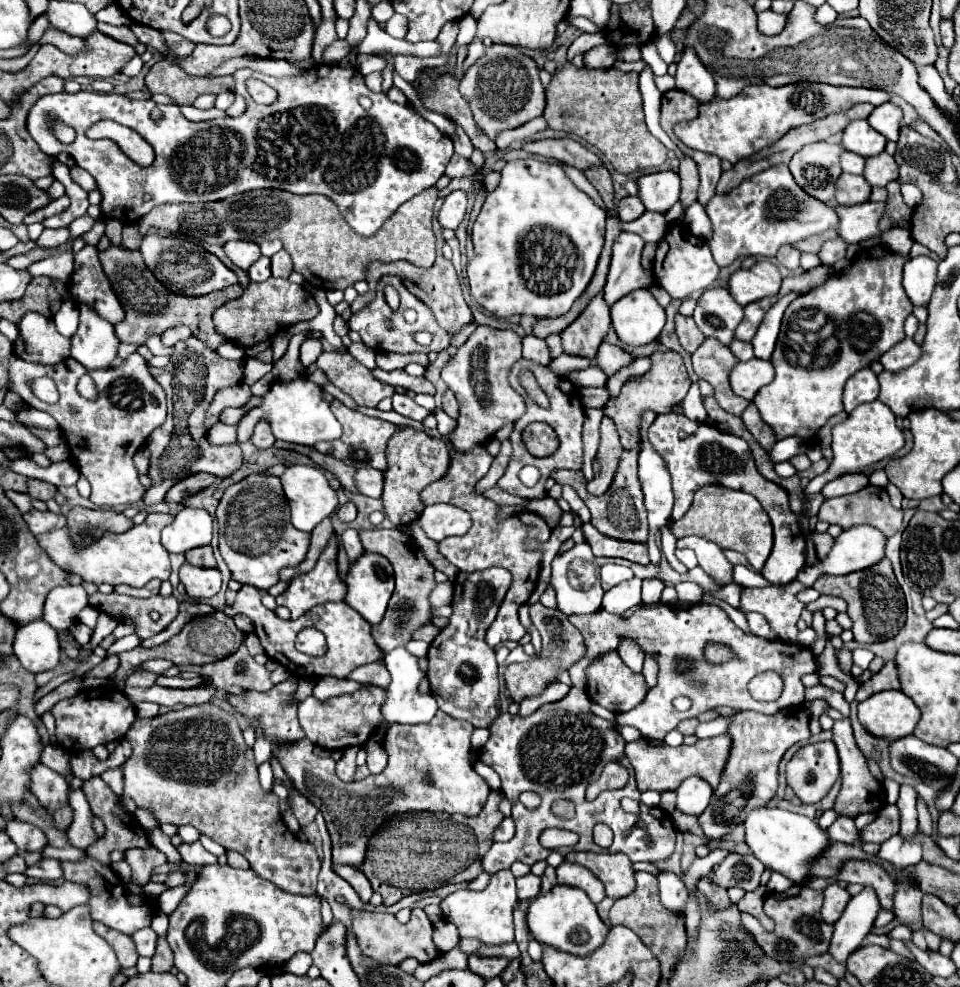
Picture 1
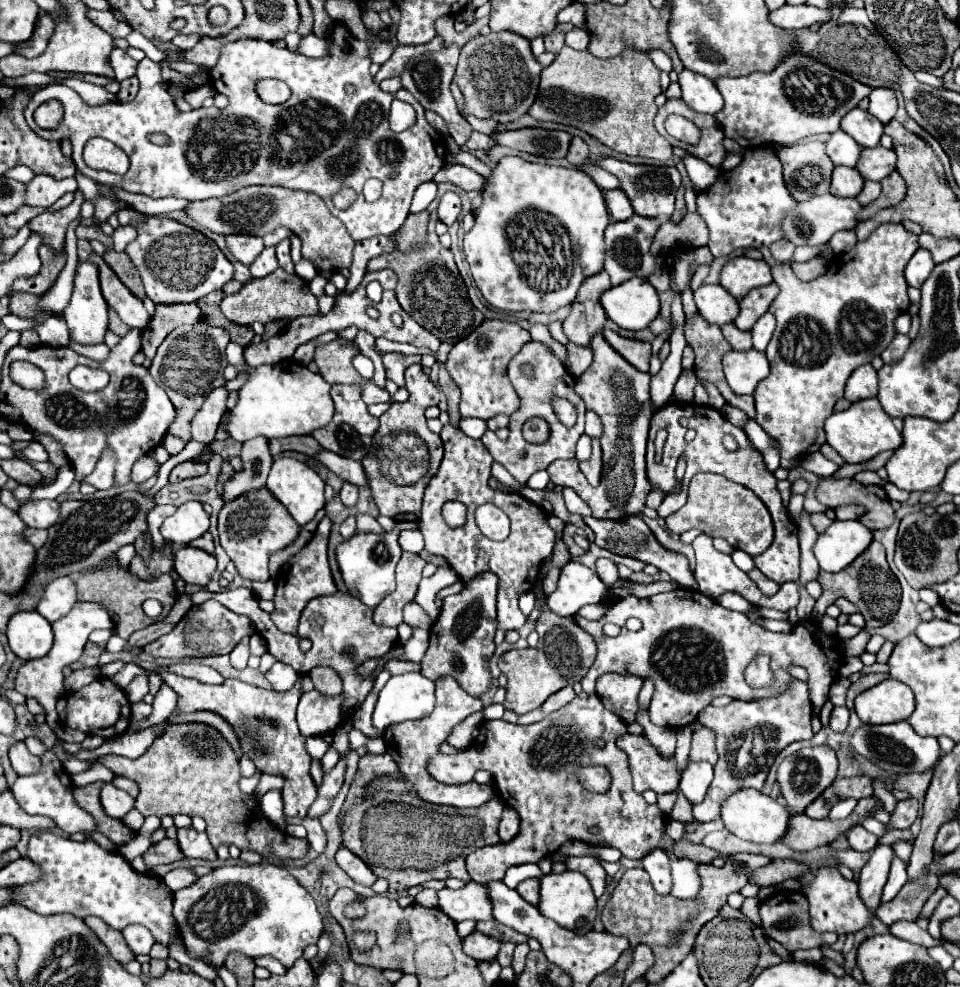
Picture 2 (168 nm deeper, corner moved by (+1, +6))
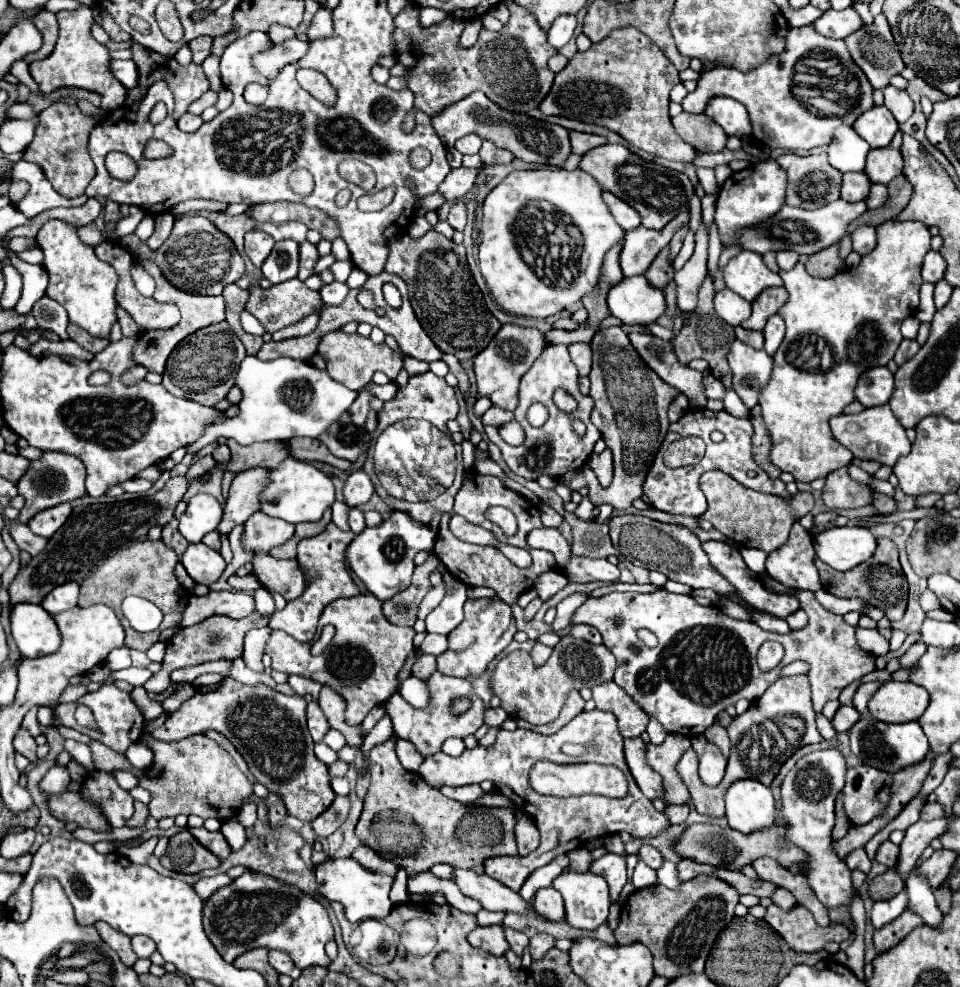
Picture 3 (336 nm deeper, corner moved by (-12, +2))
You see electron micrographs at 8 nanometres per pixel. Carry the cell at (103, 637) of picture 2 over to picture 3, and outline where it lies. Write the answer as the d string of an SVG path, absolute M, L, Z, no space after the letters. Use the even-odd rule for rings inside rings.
M119 646L113 648L105 660L105 666L109 670L121 670L121 668L129 668L131 666L131 658L129 658L129 648L127 646Z

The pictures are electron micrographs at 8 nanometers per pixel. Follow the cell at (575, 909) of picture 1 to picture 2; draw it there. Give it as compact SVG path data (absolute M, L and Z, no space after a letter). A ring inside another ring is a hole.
M560 872L560 874L546 874L540 878L540 904L538 910L556 920L560 926L572 930L572 932L580 932L580 934L588 934L594 926L594 918L596 918L596 898L592 894L590 882L584 874L580 872Z

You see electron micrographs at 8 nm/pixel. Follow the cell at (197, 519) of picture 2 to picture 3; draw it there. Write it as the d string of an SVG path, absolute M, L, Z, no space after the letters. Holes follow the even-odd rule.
M197 494L189 500L185 514L179 518L179 532L191 544L201 542L201 538L213 530L221 522L223 508L209 494Z

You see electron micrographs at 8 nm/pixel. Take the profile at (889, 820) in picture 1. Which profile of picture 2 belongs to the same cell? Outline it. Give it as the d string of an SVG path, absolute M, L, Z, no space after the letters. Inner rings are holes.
M914 798L898 802L894 814L890 816L888 830L904 830L904 828L910 828L912 822L918 818L918 810L920 810L920 804Z

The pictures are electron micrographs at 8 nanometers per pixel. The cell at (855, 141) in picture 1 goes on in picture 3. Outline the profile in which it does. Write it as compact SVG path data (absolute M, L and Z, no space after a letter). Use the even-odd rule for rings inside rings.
M873 106L855 120L853 128L867 140L871 148L883 148L889 146L899 130L899 124L885 106Z

